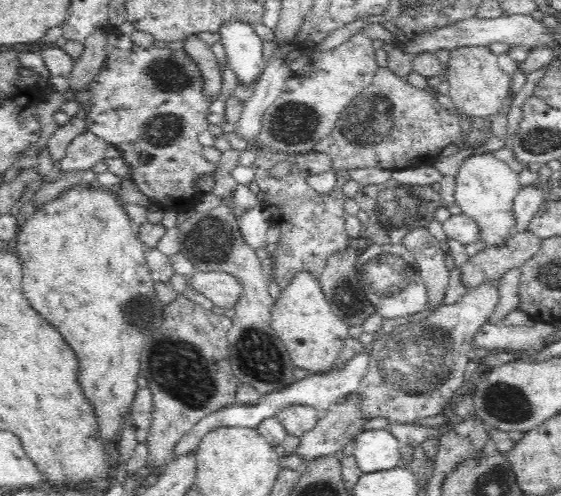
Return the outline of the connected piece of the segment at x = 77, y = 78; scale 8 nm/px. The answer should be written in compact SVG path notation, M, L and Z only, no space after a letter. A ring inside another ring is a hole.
M104 28L98 29L86 38L83 43L85 50L74 62L72 73L68 77L70 87L74 91L74 99L77 103L77 95L87 88L90 82L95 80L95 77L100 73L101 67L104 65L106 59L106 30Z

